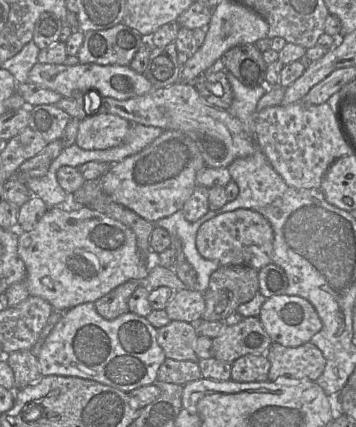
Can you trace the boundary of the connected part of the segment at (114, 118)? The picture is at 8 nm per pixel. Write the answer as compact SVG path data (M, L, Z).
M115 114L87 116L79 122L75 144L83 150L105 150L121 145L131 123Z

